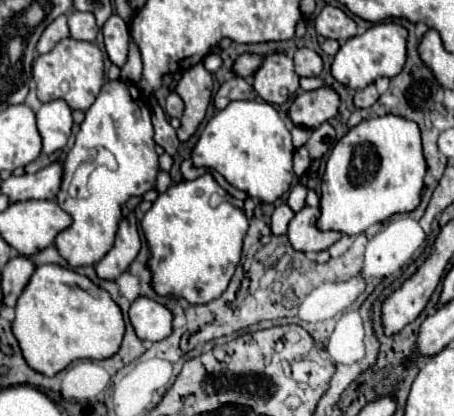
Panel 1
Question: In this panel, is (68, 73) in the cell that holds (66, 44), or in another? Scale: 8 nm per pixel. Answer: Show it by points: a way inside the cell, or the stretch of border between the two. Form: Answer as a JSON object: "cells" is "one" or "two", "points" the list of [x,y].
{"cells":"one","points":[[63,59]]}

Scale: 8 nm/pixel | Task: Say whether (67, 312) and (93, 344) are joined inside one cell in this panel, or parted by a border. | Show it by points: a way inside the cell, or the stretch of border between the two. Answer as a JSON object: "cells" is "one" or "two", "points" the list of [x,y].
{"cells":"one","points":[[86,340]]}

